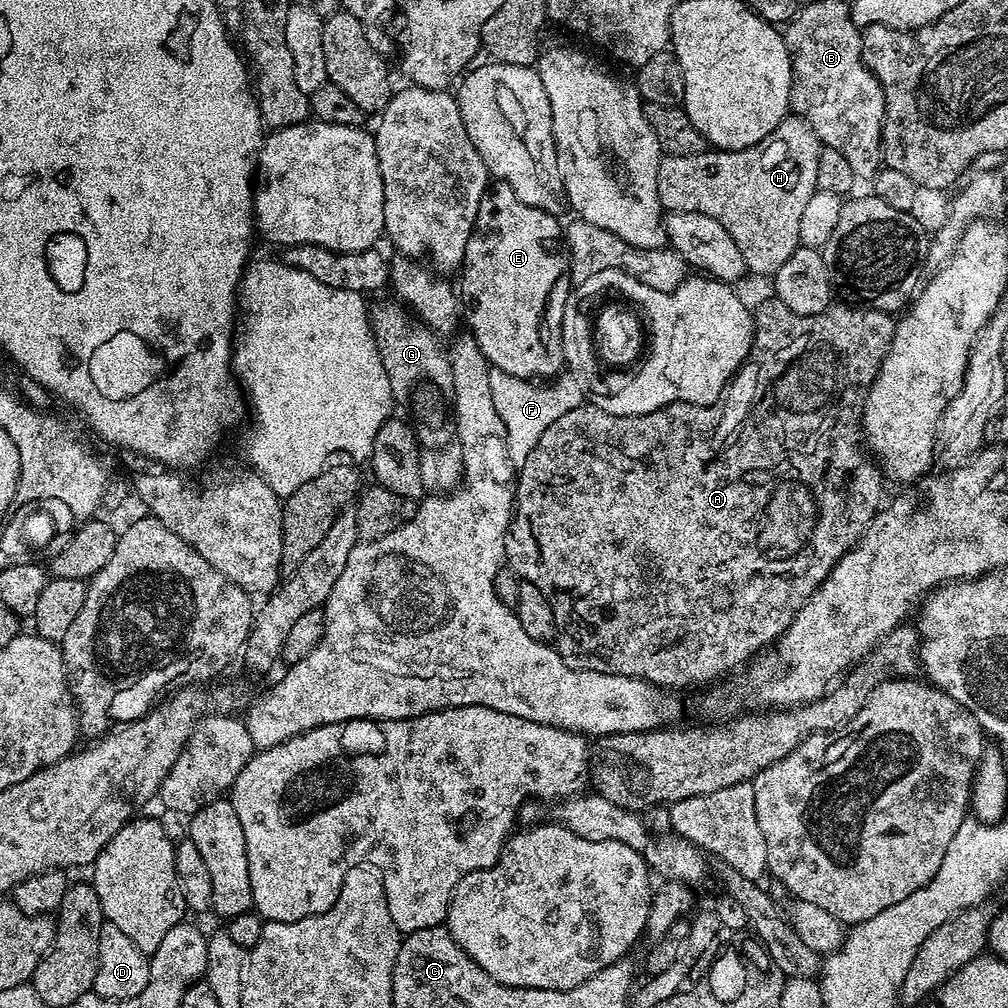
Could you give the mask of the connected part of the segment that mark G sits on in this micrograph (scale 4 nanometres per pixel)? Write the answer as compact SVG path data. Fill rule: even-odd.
M380 300L376 305L372 304L370 319L378 354L382 358L382 366L386 366L386 374L390 378L393 397L397 401L406 399L419 380L433 384L444 394L451 393L454 374L449 349L445 345L444 348L440 345L441 337L427 324L413 319L409 309L403 303L392 300Z

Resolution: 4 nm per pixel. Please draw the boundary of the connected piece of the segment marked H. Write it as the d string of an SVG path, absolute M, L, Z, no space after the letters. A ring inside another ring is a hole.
M789 114L775 130L762 138L762 142L746 150L705 150L689 156L665 155L658 166L658 198L661 209L706 214L706 218L722 222L730 238L734 238L738 250L742 250L748 272L771 277L782 266L782 262L786 262L786 258L790 258L790 254L801 247L798 229L806 210L806 202L810 202L812 195L818 191L816 183L821 147L819 138L807 122L801 116Z

